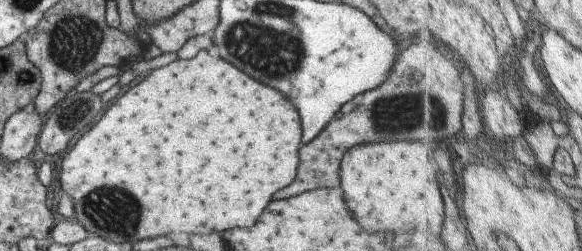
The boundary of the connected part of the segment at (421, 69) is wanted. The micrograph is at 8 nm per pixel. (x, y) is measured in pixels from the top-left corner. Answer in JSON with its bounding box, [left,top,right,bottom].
[273,43,468,199]

